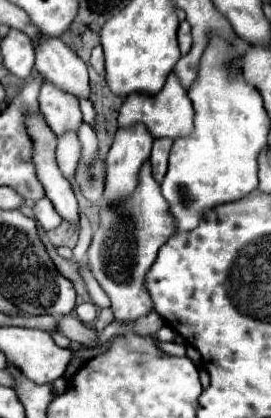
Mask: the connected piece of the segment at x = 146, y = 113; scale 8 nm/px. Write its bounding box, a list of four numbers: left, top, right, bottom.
[118,72,194,140]

